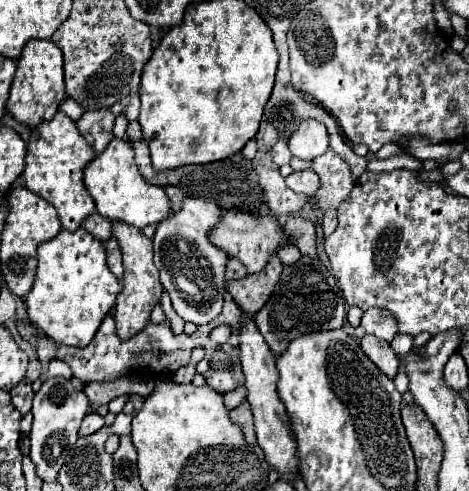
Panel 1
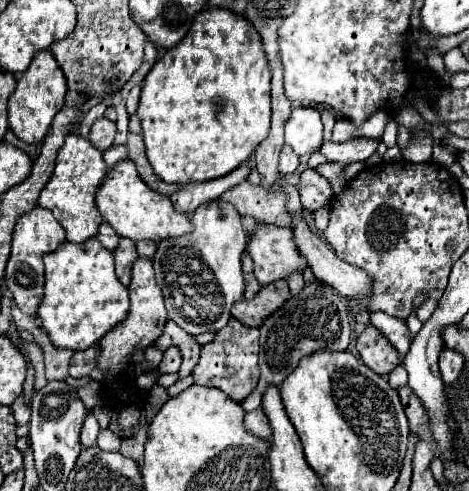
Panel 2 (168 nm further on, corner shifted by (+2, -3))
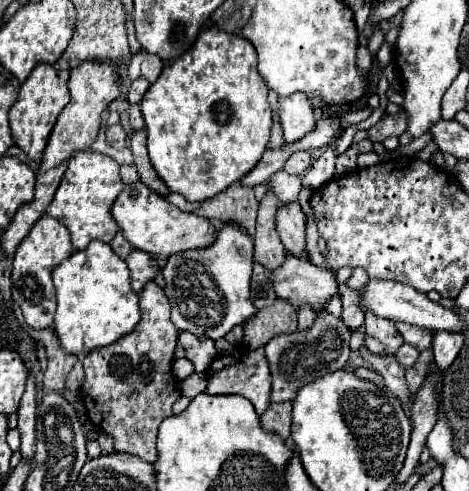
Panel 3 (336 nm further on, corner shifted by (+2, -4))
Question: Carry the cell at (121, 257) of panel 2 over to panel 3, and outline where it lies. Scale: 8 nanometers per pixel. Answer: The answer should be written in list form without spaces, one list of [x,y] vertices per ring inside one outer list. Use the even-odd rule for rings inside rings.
[[[132,251],[128,257],[126,257],[126,263],[130,267],[130,277],[132,277],[132,289],[136,293],[140,293],[144,289],[146,283],[154,281],[158,271],[160,271],[160,265],[154,257],[150,257],[148,253],[144,251]]]

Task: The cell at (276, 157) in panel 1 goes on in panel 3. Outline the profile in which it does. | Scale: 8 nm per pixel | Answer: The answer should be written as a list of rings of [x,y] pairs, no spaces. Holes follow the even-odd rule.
[[[300,151],[300,153],[294,153],[286,165],[284,165],[284,171],[290,173],[290,175],[302,175],[306,169],[310,167],[310,155],[306,151]]]

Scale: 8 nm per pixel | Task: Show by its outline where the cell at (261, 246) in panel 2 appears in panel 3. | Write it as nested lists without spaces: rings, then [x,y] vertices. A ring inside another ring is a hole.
[[[292,255],[286,257],[286,263],[270,279],[276,295],[286,299],[294,309],[306,303],[314,313],[322,313],[328,301],[338,295],[338,281],[330,269],[320,269]]]

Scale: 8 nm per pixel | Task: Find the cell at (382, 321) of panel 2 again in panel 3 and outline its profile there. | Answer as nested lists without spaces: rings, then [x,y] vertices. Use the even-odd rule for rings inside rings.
[[[396,323],[396,329],[402,333],[406,343],[416,345],[420,351],[424,351],[424,349],[428,349],[428,345],[432,345],[434,335],[428,329],[422,329],[422,327],[416,327],[410,323]]]

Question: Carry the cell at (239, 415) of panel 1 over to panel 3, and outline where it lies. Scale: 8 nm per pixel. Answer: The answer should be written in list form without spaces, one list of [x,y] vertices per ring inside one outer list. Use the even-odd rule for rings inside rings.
[[[272,403],[268,413],[260,417],[260,423],[268,431],[276,431],[282,439],[290,437],[290,421],[292,421],[292,403]]]

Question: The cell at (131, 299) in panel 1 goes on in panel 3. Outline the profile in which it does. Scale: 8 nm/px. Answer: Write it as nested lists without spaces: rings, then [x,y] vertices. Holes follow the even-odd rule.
[[[156,283],[144,287],[140,303],[142,321],[128,337],[116,341],[116,345],[108,345],[108,349],[94,349],[86,355],[82,361],[86,379],[80,393],[88,419],[114,439],[114,451],[126,451],[154,463],[158,459],[158,425],[172,415],[172,405],[182,395],[180,381],[172,375],[178,329],[170,321],[168,297]]]

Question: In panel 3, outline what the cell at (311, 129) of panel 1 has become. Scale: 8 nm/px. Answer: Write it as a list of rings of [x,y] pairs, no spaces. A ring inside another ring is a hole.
[[[294,93],[292,97],[280,97],[276,115],[280,119],[286,143],[304,137],[304,133],[310,133],[310,129],[314,129],[316,123],[314,109],[304,93]]]

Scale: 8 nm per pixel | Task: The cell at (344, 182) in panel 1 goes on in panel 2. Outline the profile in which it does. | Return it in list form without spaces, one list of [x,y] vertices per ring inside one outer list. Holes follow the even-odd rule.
[[[360,138],[360,140],[348,140],[342,144],[334,142],[324,142],[320,148],[320,154],[328,158],[332,164],[354,164],[354,162],[366,162],[378,146],[378,140],[372,138]]]

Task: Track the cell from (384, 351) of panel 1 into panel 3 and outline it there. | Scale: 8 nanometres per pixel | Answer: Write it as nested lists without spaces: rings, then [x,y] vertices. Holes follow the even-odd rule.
[[[366,313],[366,323],[364,323],[364,327],[366,327],[366,333],[368,333],[368,335],[372,335],[372,337],[378,339],[382,345],[386,345],[386,349],[390,351],[390,355],[394,355],[394,353],[402,347],[402,343],[404,343],[404,339],[400,337],[400,333],[398,333],[394,321],[376,317],[374,313]]]

